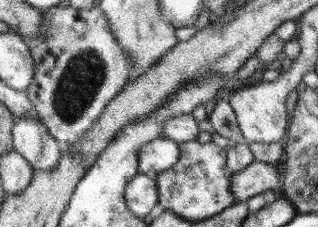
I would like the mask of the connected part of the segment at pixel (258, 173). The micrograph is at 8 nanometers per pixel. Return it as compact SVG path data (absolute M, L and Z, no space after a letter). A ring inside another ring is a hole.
M254 160L246 169L233 174L230 189L238 203L246 203L259 193L270 190L280 192L281 177L283 177L283 165Z

